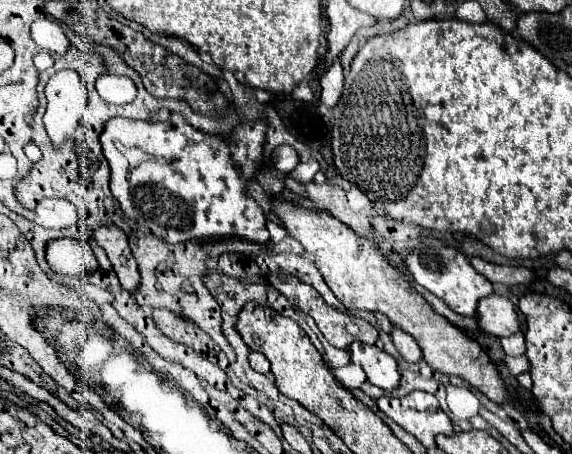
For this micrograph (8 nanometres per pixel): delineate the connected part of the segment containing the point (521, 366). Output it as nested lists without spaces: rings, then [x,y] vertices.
[[[508,355],[504,359],[504,363],[506,363],[506,367],[510,369],[512,375],[520,375],[520,373],[528,371],[528,359],[526,359],[526,355],[522,355],[522,357],[510,357]]]

